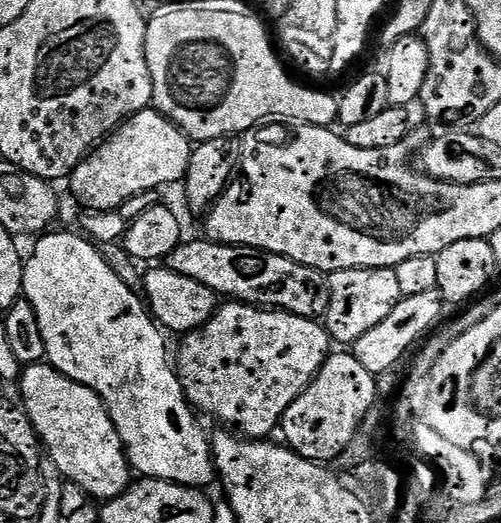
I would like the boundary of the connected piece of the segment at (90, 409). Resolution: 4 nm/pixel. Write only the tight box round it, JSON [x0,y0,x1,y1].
[20,362,131,501]

